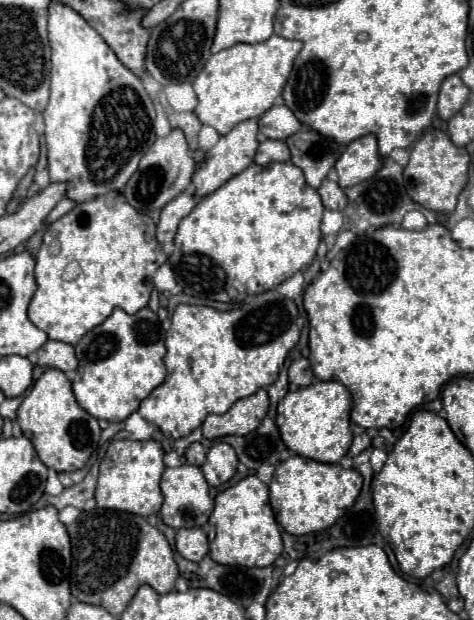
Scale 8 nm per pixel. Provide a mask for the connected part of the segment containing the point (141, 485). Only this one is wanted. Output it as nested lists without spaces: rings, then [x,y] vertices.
[[[112,440],[106,456],[100,462],[100,476],[98,476],[98,488],[96,488],[98,508],[122,510],[144,518],[158,514],[162,506],[160,478],[166,468],[162,456],[164,456],[162,444],[156,440],[146,440],[146,442]]]

